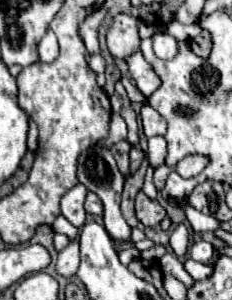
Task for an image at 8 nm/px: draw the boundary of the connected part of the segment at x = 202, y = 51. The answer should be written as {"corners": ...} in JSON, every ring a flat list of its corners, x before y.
{"corners":[[202,30,197,38,194,38,192,41,190,41,190,47,191,50,197,54,197,56,200,56,201,58,207,58,212,49,212,39,209,38,208,31]]}

